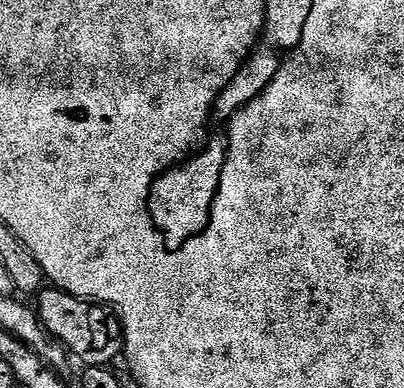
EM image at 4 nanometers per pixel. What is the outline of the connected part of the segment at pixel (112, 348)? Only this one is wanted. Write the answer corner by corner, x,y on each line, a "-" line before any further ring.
44,287
37,294
37,316
43,328
58,341
72,358
80,357
84,366
110,366
115,356
124,352
123,326
116,314
102,303
74,297
61,289

